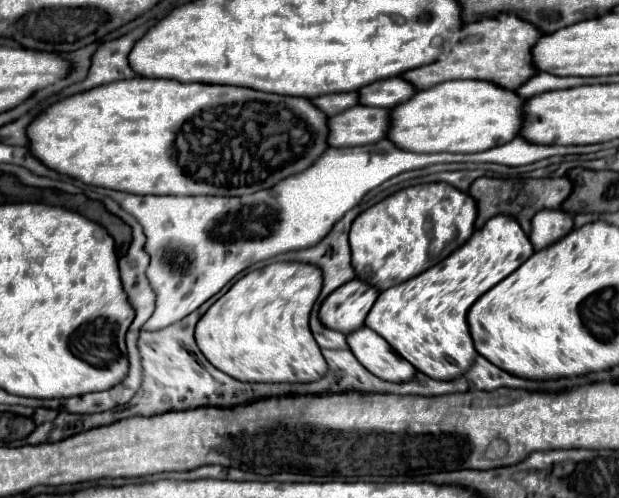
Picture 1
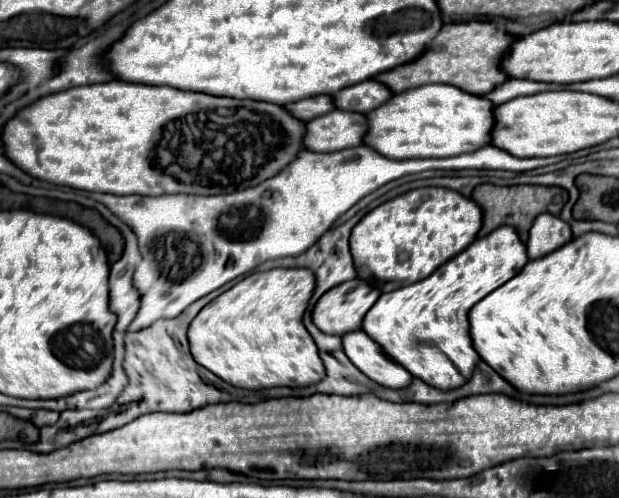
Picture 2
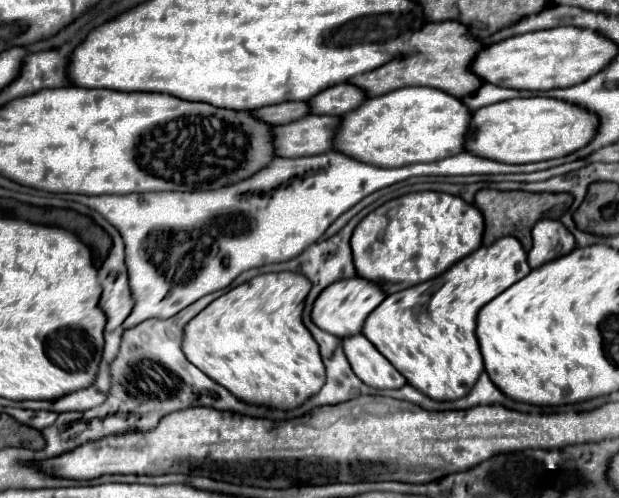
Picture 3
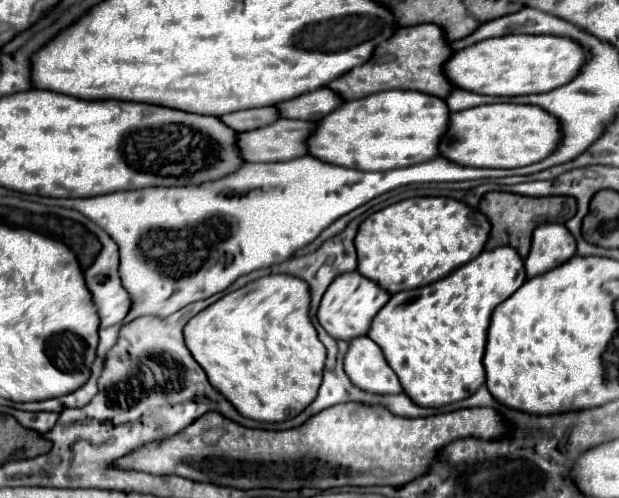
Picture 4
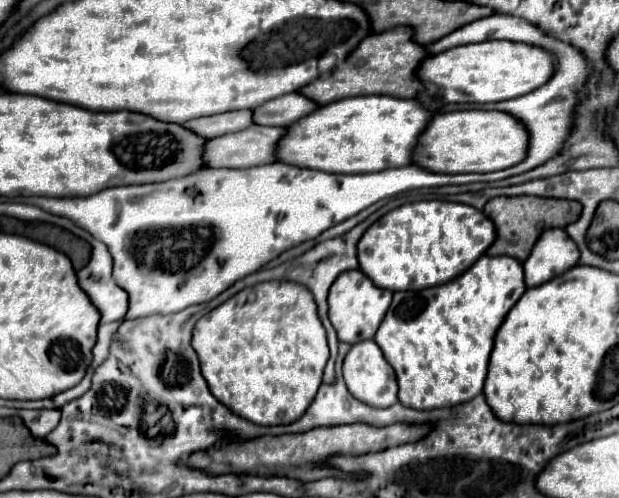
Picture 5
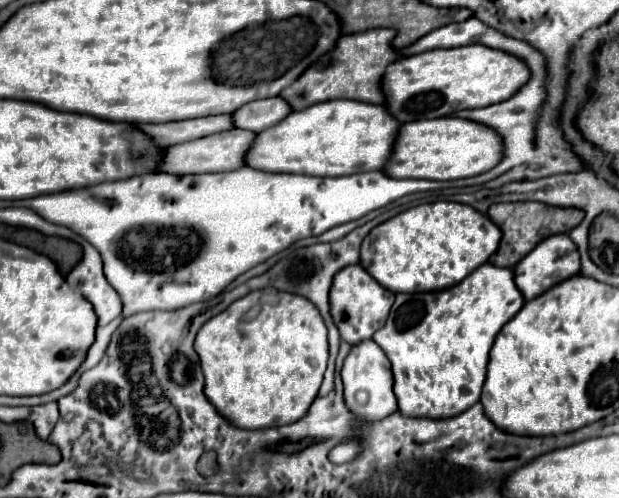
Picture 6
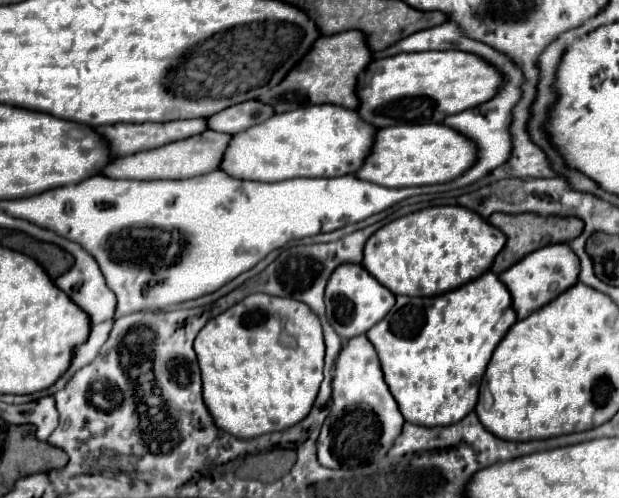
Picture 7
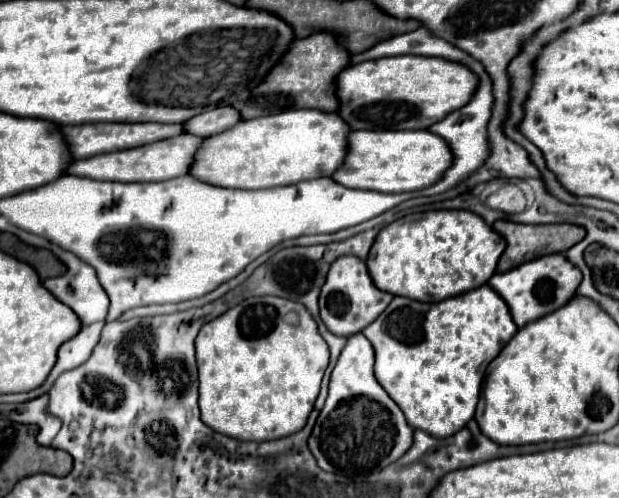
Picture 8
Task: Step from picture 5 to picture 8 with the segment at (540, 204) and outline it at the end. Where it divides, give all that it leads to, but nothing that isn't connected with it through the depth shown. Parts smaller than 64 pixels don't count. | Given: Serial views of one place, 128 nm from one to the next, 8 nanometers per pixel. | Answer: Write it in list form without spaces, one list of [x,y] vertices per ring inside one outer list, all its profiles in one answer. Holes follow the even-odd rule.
[[[496,220],[494,230],[498,230],[498,234],[502,234],[506,238],[506,250],[498,260],[498,268],[496,272],[506,272],[512,270],[514,266],[534,260],[538,256],[544,254],[554,254],[554,252],[564,252],[570,246],[574,246],[576,242],[580,242],[586,234],[582,226],[576,224],[518,224],[518,222],[510,222],[510,220]]]

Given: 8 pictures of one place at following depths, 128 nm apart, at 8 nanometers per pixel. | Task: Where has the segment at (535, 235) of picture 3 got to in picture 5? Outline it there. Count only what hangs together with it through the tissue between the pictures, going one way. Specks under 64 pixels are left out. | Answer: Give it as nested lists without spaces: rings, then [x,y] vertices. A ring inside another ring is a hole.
[[[564,228],[544,230],[534,244],[528,260],[524,262],[526,286],[532,288],[540,282],[548,282],[550,278],[576,266],[578,258],[580,250],[576,242],[564,232]]]

